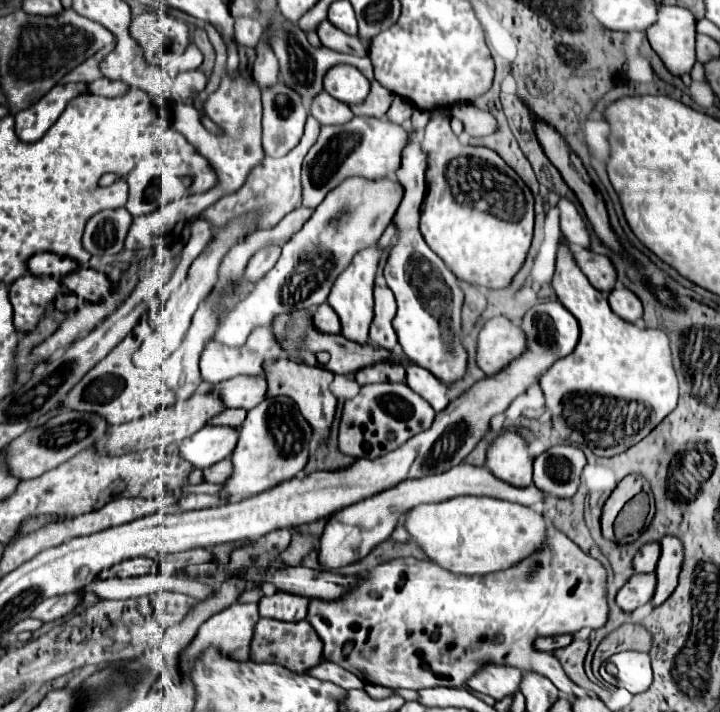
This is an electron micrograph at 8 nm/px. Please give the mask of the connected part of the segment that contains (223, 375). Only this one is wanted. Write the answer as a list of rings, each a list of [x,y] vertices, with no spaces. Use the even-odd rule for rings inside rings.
[[[259,328],[251,332],[251,338],[241,348],[227,348],[227,346],[215,346],[215,342],[207,342],[203,354],[201,354],[201,378],[209,384],[229,380],[233,376],[265,376],[265,364],[275,362],[283,356],[281,346],[275,340],[275,334],[271,328]]]

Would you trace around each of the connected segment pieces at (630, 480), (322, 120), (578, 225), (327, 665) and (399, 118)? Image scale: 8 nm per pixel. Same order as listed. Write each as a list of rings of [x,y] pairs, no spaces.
[[[627,476],[623,478],[617,488],[613,490],[613,494],[609,496],[609,500],[603,506],[603,514],[601,514],[601,530],[603,536],[607,540],[613,540],[613,522],[617,518],[617,514],[621,512],[621,508],[643,490],[643,478],[641,476]]]
[[[323,90],[311,102],[311,116],[317,118],[319,124],[343,124],[353,118],[353,112],[347,104],[335,100]]]
[[[559,198],[557,208],[561,210],[561,234],[569,244],[581,244],[583,248],[589,248],[589,234],[583,224],[581,214],[569,202],[567,198]]]
[[[321,662],[319,666],[309,670],[311,676],[319,678],[319,680],[329,680],[335,682],[339,686],[343,686],[345,690],[353,690],[353,688],[363,688],[363,682],[359,678],[355,678],[355,674],[343,670],[339,664],[335,662]]]
[[[396,95],[389,110],[387,110],[387,114],[385,114],[385,118],[395,122],[395,124],[405,126],[405,124],[409,124],[414,110],[415,107],[409,101]]]

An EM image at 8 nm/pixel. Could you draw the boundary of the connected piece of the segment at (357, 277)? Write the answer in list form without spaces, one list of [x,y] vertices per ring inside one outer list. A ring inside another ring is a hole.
[[[375,244],[355,254],[351,264],[335,280],[331,294],[327,298],[329,306],[335,310],[335,314],[341,320],[341,328],[343,328],[341,334],[355,342],[367,342],[367,336],[369,336],[369,324],[373,318],[373,280],[375,280],[375,272],[381,260],[381,252],[383,250],[379,248],[379,244]]]

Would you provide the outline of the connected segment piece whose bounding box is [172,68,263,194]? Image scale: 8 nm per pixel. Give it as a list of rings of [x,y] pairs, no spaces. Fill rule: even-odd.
[[[237,68],[237,76],[223,78],[219,88],[209,94],[205,102],[205,114],[215,120],[223,128],[221,136],[209,134],[200,121],[200,114],[193,104],[181,104],[174,106],[174,128],[181,134],[191,140],[191,144],[201,150],[201,154],[215,166],[215,172],[218,176],[218,187],[225,194],[239,190],[251,170],[261,162],[263,156],[263,146],[261,146],[261,92],[259,84],[253,78],[245,78],[239,74],[241,68]],[[259,158],[259,162],[257,162]]]

